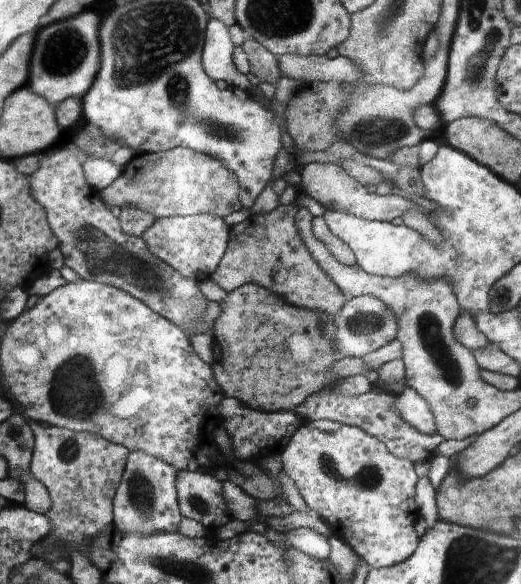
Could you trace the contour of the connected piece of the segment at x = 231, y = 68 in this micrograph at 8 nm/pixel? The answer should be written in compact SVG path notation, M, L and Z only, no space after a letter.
M211 17L207 24L207 40L203 46L203 60L207 60L207 72L215 80L225 80L230 89L240 88L242 91L252 89L247 75L237 71L233 58L233 42L229 39L229 27L218 18Z

